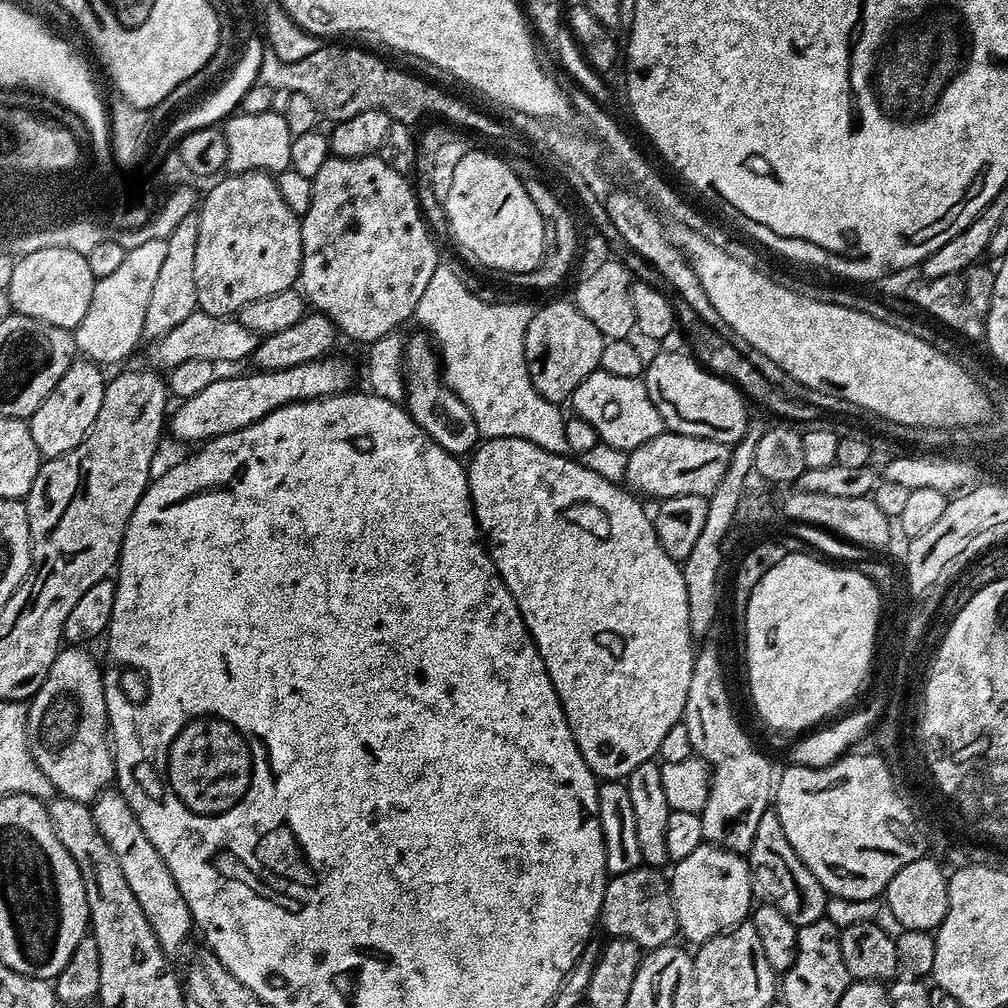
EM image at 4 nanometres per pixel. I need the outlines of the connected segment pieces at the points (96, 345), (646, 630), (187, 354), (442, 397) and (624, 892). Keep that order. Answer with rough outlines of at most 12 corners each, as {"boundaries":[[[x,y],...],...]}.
{"boundaries":[[[166,239],[97,279],[76,351],[123,365],[142,344]],[[485,439],[472,511],[586,766],[681,723],[683,567],[568,454]],[[197,310],[151,345],[171,370],[190,358],[247,361],[258,337],[239,318]],[[427,335],[405,343],[404,404],[448,453],[480,440]],[[612,876],[598,924],[642,950],[678,936],[669,877]]]}

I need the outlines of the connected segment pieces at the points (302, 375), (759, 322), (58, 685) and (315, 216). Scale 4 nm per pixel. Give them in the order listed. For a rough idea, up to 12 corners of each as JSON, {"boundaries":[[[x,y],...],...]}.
{"boundaries":[[[336,354],[221,375],[166,428],[195,445],[353,387]],[[685,224],[714,310],[810,390],[953,430],[994,404],[922,338],[771,280]],[[64,646],[28,704],[28,749],[59,795],[115,781],[102,668]],[[329,155],[298,288],[370,346],[442,263],[409,177]]]}

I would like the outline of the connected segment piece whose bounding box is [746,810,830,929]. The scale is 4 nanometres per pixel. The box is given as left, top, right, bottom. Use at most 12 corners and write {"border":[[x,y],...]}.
{"border":[[762,814],[746,859],[752,894],[797,929],[830,897],[782,818]]}

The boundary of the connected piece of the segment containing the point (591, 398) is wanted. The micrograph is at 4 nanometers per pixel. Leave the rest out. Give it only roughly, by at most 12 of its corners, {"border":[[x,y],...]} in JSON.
{"border":[[591,372],[570,407],[624,454],[665,431],[639,376]]}

